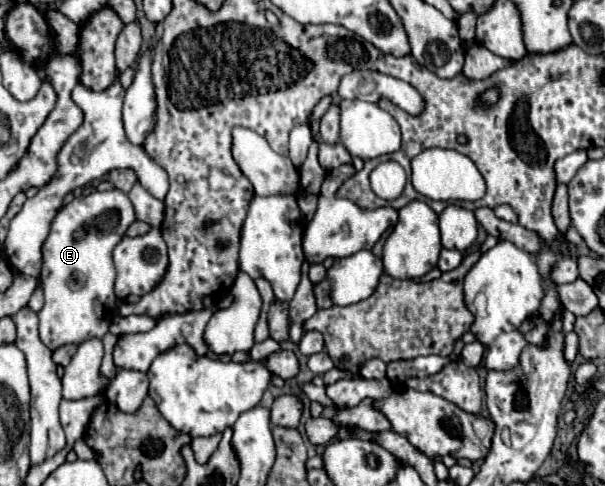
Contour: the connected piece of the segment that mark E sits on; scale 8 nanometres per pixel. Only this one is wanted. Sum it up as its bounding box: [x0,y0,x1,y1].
[39,188,133,350]

